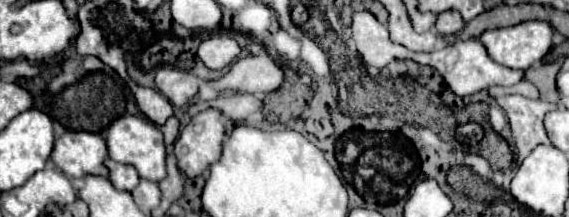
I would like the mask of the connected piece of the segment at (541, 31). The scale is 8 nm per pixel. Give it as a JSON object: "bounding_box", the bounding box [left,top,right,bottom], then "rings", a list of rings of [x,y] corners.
{"bounding_box":[479,20,553,70],"rings":[[[533,20],[483,32],[479,40],[497,64],[513,70],[527,70],[549,52],[553,46],[553,32],[549,24]]]}

